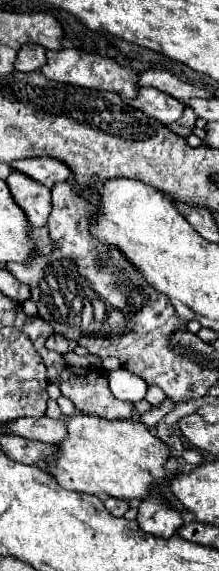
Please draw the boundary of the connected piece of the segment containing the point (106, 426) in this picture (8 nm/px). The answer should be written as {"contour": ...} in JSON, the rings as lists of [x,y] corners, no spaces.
{"contour":[[[74,414],[66,420],[66,438],[56,444],[56,458],[48,460],[48,472],[56,478],[56,482],[66,490],[86,492],[86,494],[110,494],[122,500],[142,500],[148,496],[150,484],[162,486],[166,492],[168,472],[164,470],[164,462],[168,460],[168,448],[160,442],[148,428],[138,420],[106,420],[96,418],[92,414]]]}

